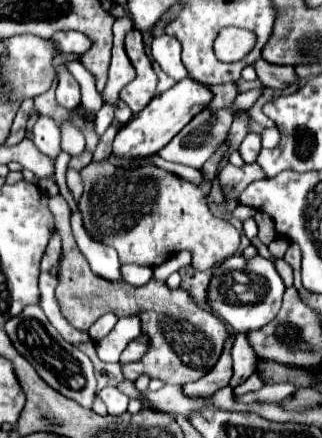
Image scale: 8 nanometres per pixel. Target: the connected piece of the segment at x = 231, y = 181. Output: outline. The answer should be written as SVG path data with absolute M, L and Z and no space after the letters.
M226 164L226 168L220 172L218 180L220 180L220 186L222 186L222 192L224 196L236 200L236 196L250 184L250 182L256 182L256 180L262 180L266 178L264 170L260 168L260 164L244 164L242 168L236 168L232 164Z

